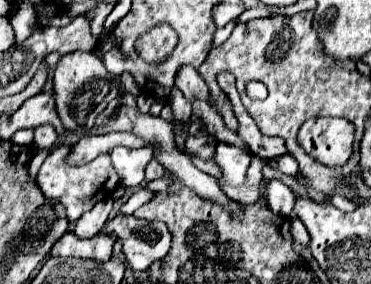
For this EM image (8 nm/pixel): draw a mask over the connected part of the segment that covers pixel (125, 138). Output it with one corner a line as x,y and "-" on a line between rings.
114,132
114,134
104,134
104,136
84,136
80,142
72,146
70,162
72,164
86,164
94,156
108,154
116,146
128,146
128,148
140,148
142,140
134,136
132,132

